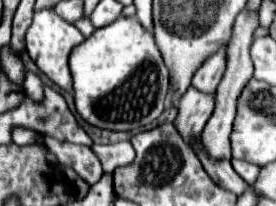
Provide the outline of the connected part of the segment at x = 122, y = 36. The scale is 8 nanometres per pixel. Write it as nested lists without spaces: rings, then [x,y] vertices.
[[[120,16],[112,24],[94,30],[90,38],[86,38],[80,46],[76,46],[70,54],[70,72],[74,78],[74,104],[78,114],[92,126],[106,130],[138,130],[150,122],[154,122],[166,108],[168,96],[168,78],[170,72],[162,60],[162,54],[154,42],[154,36],[138,24],[138,20]]]

